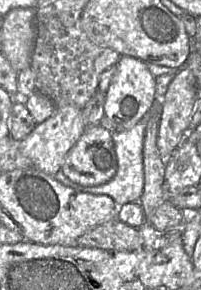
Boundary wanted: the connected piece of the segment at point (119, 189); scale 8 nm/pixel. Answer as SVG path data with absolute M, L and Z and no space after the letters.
M148 111L134 127L123 132L111 133L118 162L118 168L115 176L107 183L98 186L81 186L68 179L61 170L53 177L63 185L76 191L94 195L107 195L111 197L112 200L118 204L118 206L131 202L138 202L144 189L143 145L146 126L150 117L151 111Z

